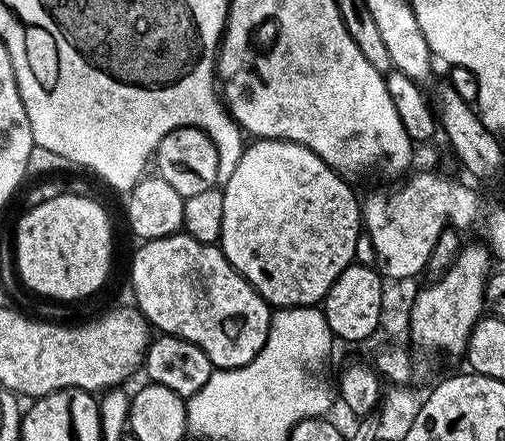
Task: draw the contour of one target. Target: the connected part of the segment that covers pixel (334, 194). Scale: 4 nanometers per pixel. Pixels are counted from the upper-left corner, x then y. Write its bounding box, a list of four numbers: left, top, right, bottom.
[219,139,362,308]

